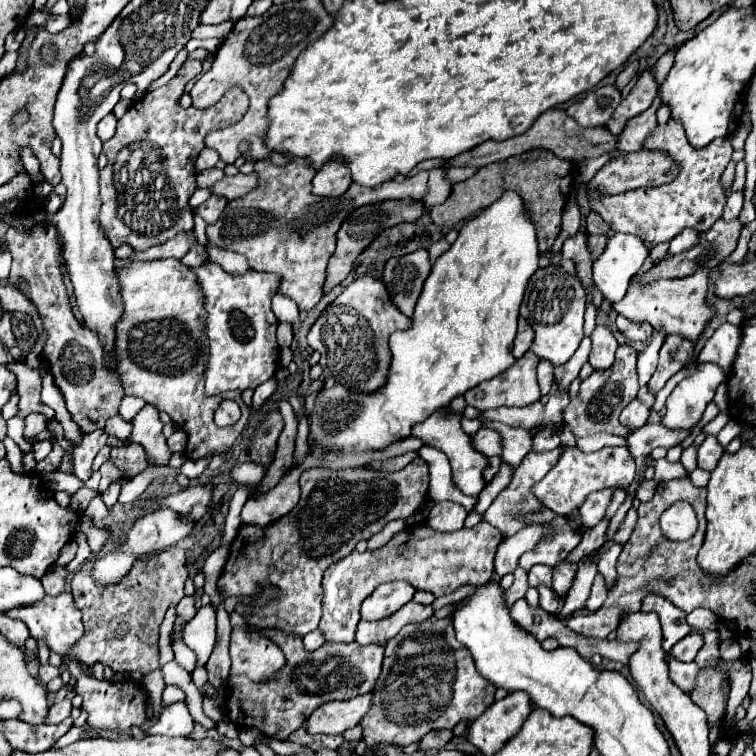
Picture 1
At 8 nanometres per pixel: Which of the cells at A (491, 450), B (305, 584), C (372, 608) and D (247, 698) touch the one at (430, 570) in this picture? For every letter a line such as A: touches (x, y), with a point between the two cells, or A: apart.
A: apart
B: touches (321, 611)
C: touches (378, 586)
D: touches (339, 642)

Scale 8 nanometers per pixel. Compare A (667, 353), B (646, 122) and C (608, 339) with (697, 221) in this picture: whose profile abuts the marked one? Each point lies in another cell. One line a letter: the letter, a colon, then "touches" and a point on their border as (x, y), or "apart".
A: apart
B: touches (647, 136)
C: apart

